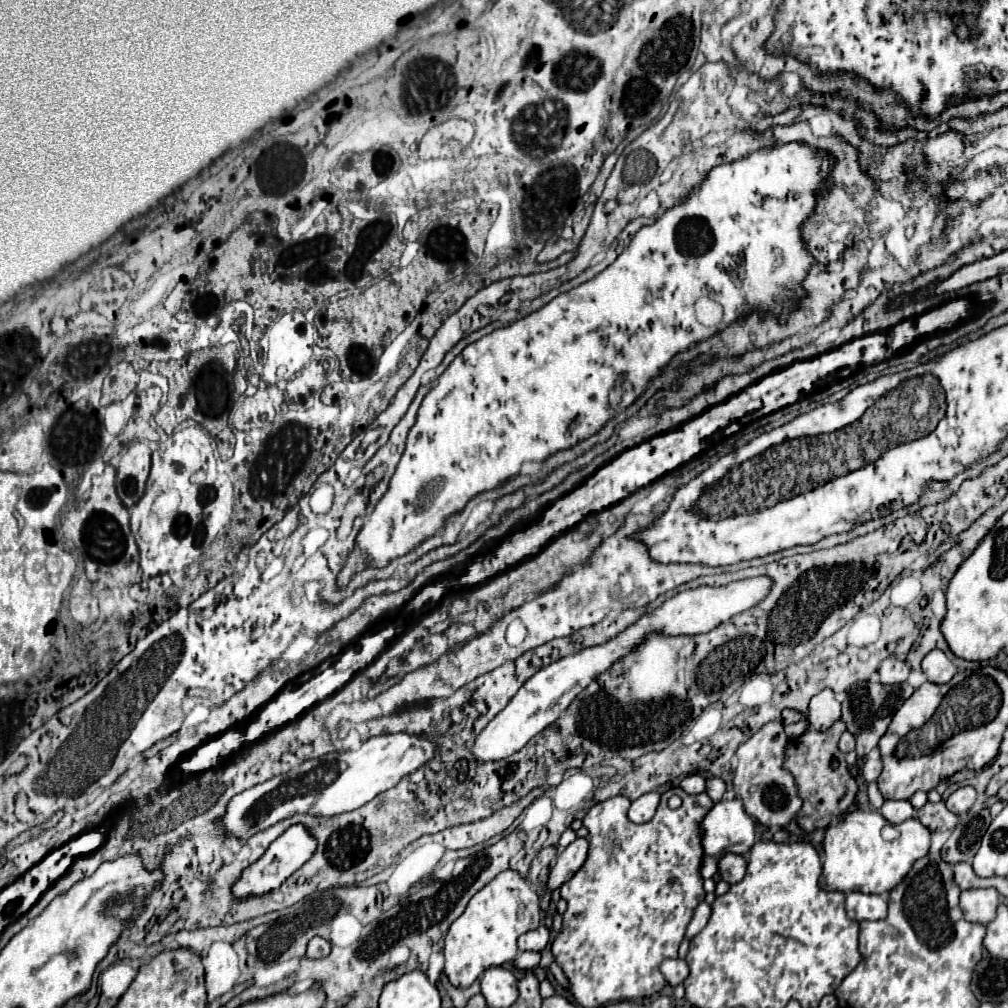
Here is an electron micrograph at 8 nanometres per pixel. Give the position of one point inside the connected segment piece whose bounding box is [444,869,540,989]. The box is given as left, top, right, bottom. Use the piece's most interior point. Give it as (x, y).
(485, 935)

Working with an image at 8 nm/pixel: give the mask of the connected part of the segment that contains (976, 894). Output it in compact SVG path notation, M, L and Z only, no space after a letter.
M976 889L976 891L962 891L960 895L960 909L966 921L988 925L996 917L998 909L998 891L996 889Z

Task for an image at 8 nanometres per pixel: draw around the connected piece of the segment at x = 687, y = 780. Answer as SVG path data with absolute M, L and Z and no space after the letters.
M688 775L688 777L684 777L682 779L682 783L680 783L680 787L686 791L686 793L690 793L690 795L696 795L696 793L702 793L704 789L706 789L706 779L702 777L702 775Z

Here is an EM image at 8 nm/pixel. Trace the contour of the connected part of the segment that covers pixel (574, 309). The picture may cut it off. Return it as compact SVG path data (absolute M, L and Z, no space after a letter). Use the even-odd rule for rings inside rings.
M792 141L792 143L780 143L776 147L764 147L764 149L758 149L758 151L750 153L750 155L742 157L740 161L732 161L732 163L724 163L724 165L712 167L708 171L708 175L702 179L702 183L696 189L692 189L692 193L686 199L682 199L678 205L670 207L666 213L662 213L652 225L644 225L632 237L630 245L618 255L618 259L612 265L608 265L602 273L598 273L594 279L582 283L580 287L572 289L570 293L560 293L556 299L552 299L550 303L546 303L542 309L530 313L528 317L522 317L522 319L518 319L518 321L514 321L514 323L510 323L506 327L494 329L490 335L484 335L476 343L468 345L450 363L450 367L436 379L436 385L424 397L424 401L422 401L422 405L418 409L416 423L412 425L412 429L408 433L404 455L402 455L396 471L394 471L394 475L390 479L388 491L382 495L382 499L376 503L374 511L368 515L366 523L358 531L356 545L350 551L348 559L342 565L342 571L336 577L336 587L344 589L350 583L350 579L356 573L364 571L366 567L378 567L378 569L382 569L390 561L394 561L394 559L398 559L402 555L408 555L420 543L424 543L426 539L430 539L432 535L436 535L436 531L444 527L444 521L448 517L460 513L472 497L476 497L476 495L480 495L484 491L492 491L492 489L504 485L510 477L520 475L520 469L522 469L522 465L526 461L544 463L548 457L552 457L552 455L556 455L556 453L560 453L564 449L572 449L576 443L580 443L580 441L588 439L590 435L598 433L614 417L614 411L606 407L606 403L608 403L608 391L614 385L622 387L624 399L620 403L620 409L626 409L636 399L642 397L642 393L652 383L652 379L662 373L662 369L672 361L674 355L678 355L682 351L688 351L696 343L714 337L716 333L720 333L722 329L726 329L730 323L734 323L736 319L740 319L740 315L750 313L750 309L758 307L758 309L768 311L768 313L778 313L778 323L784 325L788 321L788 315L794 311L794 303L788 299L788 293L794 293L796 301L800 301L800 299L806 297L806 291L804 291L802 283L804 283L810 267L814 265L814 257L810 255L810 251L806 249L806 241L802 239L802 223L808 217L812 217L812 213L814 213L814 209L818 205L818 199L820 199L820 191L828 191L832 187L832 181L830 181L832 165L834 165L834 155L830 155L826 151L818 151L818 149L810 147L808 143ZM774 247L780 247L782 249L782 257L784 257L784 265L778 267L776 271L772 269ZM700 297L708 297L708 299L712 299L712 301L716 301L716 303L722 305L724 317L722 317L722 323L718 325L718 329L708 329L708 327L704 327L696 319L694 303Z

